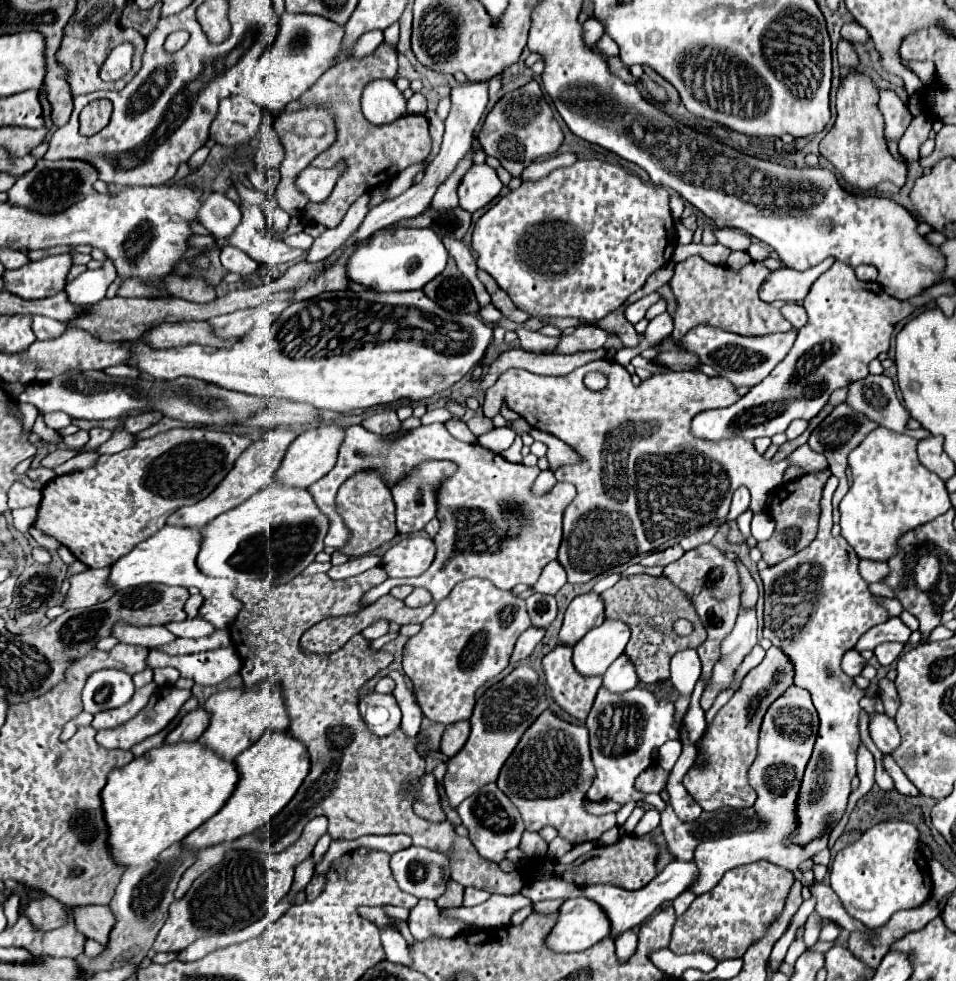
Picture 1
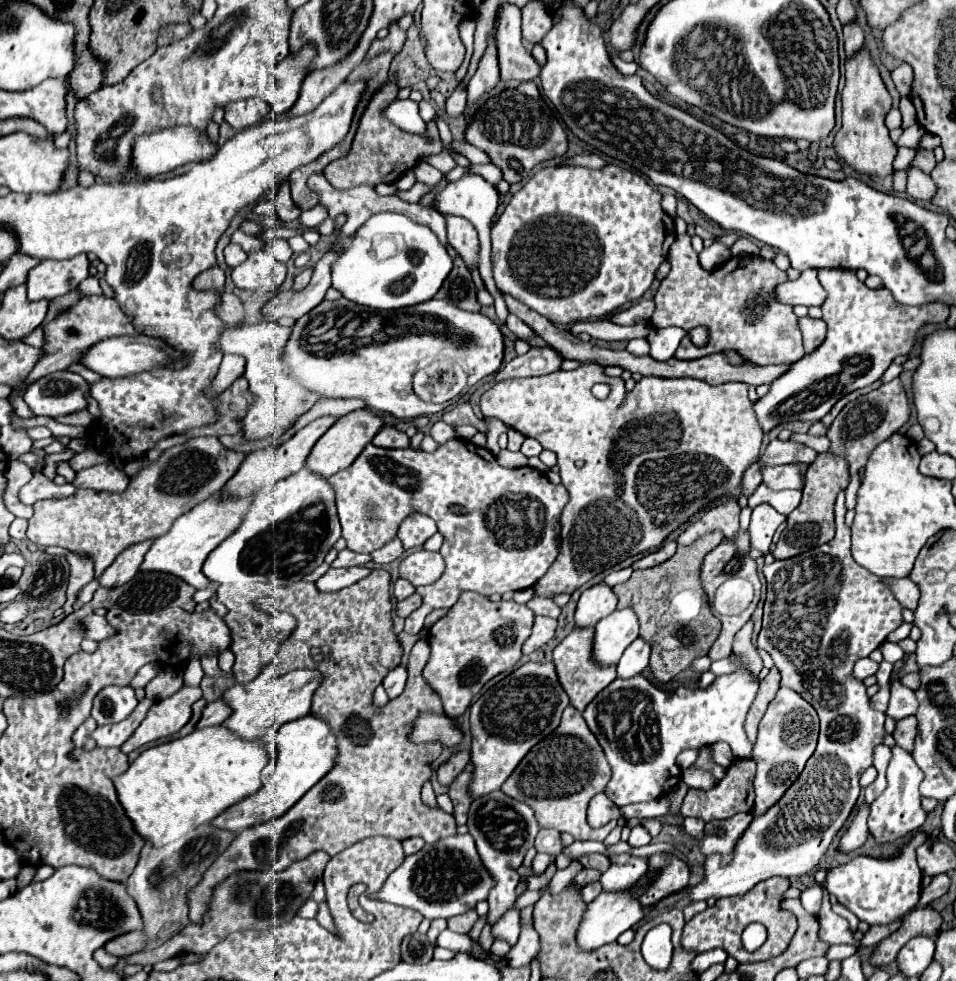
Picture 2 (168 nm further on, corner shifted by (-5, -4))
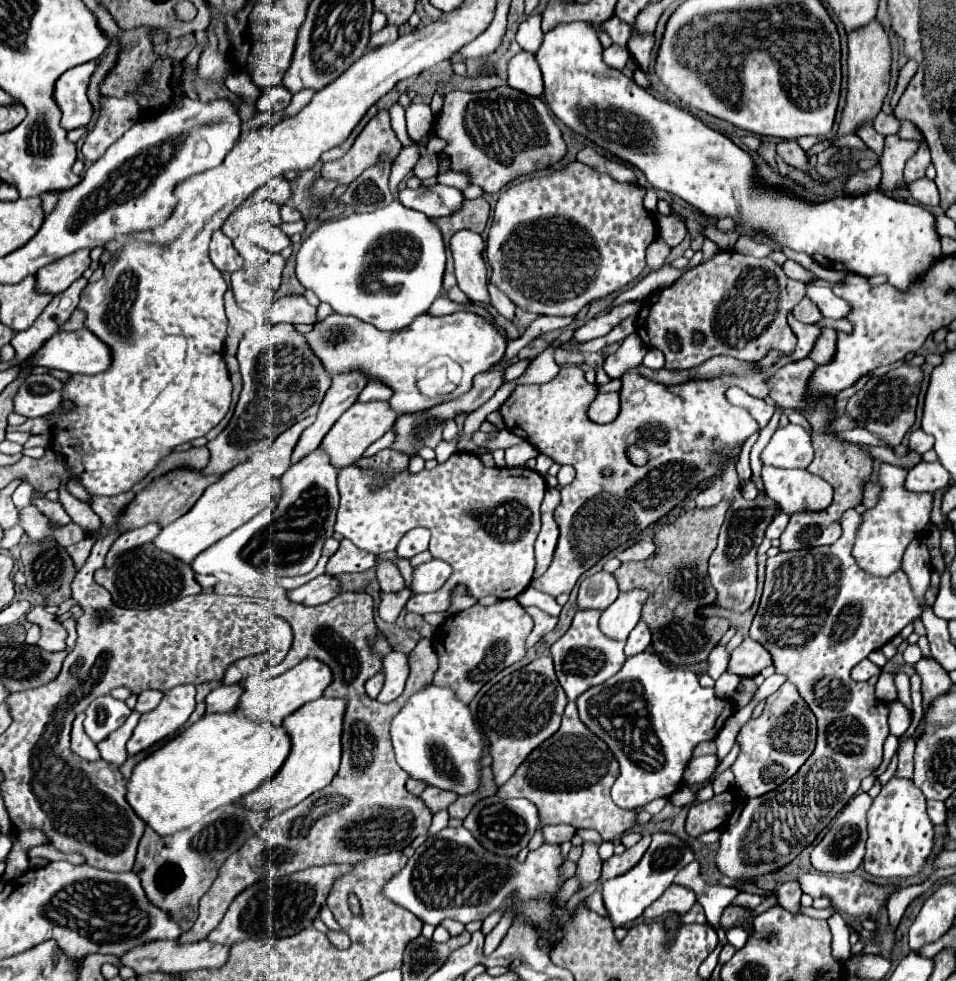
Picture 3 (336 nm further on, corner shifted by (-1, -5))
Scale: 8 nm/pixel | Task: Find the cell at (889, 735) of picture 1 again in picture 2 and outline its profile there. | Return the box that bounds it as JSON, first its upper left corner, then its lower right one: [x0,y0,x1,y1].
[868,746,926,842]

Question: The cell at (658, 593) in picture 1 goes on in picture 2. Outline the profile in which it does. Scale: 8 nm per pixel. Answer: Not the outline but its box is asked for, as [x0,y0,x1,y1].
[614,532,722,682]

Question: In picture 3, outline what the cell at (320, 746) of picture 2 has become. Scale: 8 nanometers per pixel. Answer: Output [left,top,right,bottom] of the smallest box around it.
[240,697,346,811]

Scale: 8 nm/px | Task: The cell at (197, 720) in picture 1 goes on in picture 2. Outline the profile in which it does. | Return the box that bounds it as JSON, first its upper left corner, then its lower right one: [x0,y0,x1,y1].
[196,700,230,728]

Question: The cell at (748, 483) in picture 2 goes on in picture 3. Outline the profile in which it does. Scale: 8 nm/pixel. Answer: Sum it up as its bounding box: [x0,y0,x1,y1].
[762,423,814,467]

